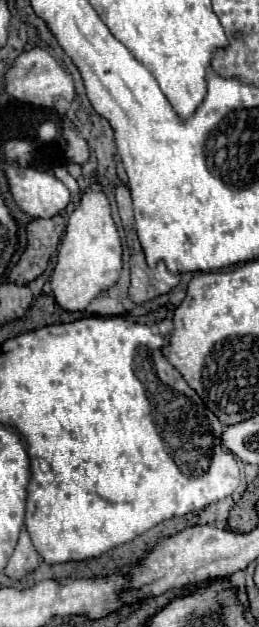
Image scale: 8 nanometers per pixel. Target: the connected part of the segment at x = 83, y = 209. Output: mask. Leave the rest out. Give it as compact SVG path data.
M94 179L80 197L76 211L72 211L58 251L58 263L52 275L52 293L56 303L66 311L84 311L88 303L100 295L104 289L112 287L122 271L122 245L116 223L112 219L110 201Z

